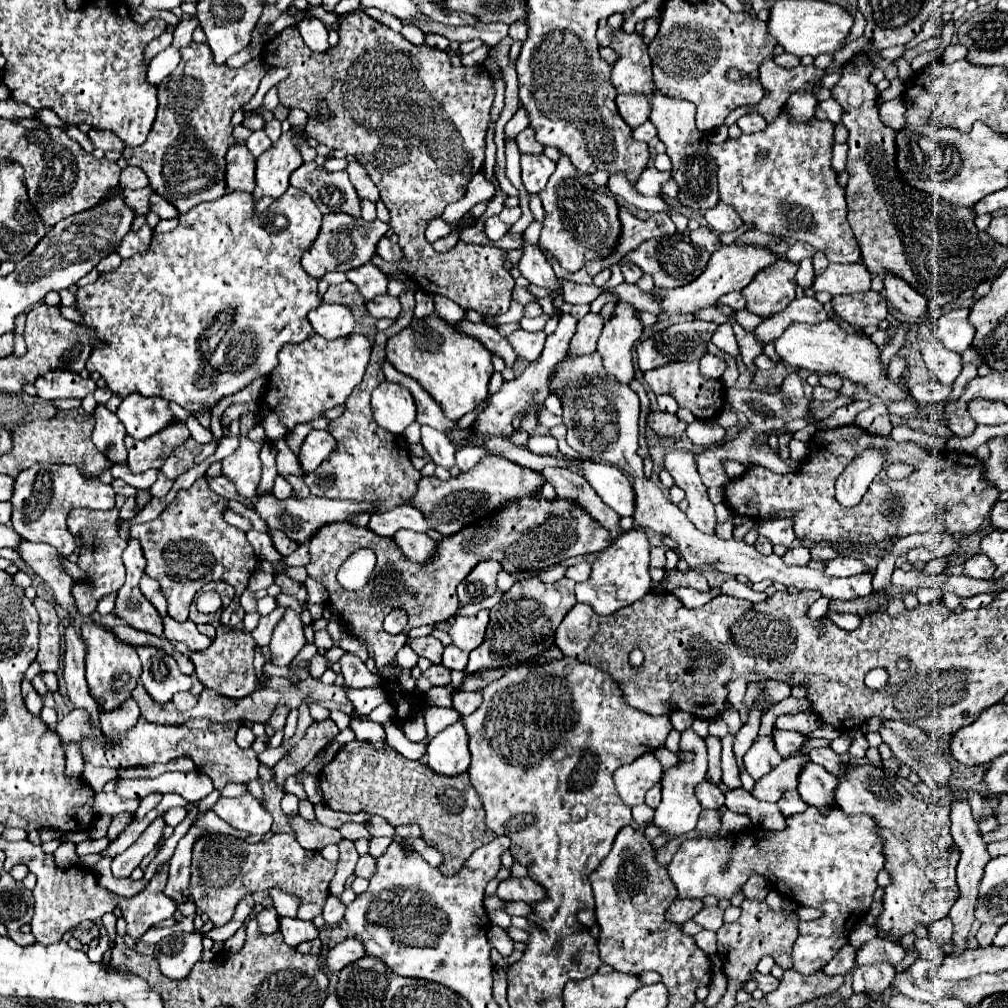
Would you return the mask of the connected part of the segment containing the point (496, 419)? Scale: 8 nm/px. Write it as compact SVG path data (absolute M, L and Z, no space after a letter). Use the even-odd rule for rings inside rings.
M562 315L562 319L558 321L558 327L552 335L548 335L544 351L540 355L538 361L532 361L524 373L512 381L506 381L498 393L488 397L486 407L476 415L476 421L470 425L472 433L478 439L492 439L492 435L496 437L510 437L514 431L526 431L526 433L534 433L540 427L538 421L538 407L544 407L544 401L552 395L548 383L554 379L556 375L556 365L566 357L568 351L568 343L576 331L576 319L570 315Z

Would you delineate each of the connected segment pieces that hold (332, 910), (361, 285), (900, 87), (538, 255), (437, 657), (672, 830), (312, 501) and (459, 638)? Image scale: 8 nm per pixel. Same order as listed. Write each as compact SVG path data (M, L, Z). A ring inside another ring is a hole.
M330 895L328 897L328 901L326 901L326 905L324 905L324 911L322 911L322 917L324 917L324 921L328 923L328 925L332 925L332 923L338 923L342 917L344 917L344 903L338 899L338 897L334 897L334 895Z
M374 263L352 269L346 273L346 277L360 289L366 303L370 303L376 295L384 295L388 291L388 277Z
M896 77L890 81L890 86L881 93L884 101L890 101L896 97L899 97L904 92L904 84L900 81L899 77Z
M522 241L522 259L518 263L518 269L522 277L526 277L530 283L538 287L548 287L552 291L560 289L552 265L546 261L546 255L538 245L530 245L528 241Z
M428 635L418 637L410 641L412 649L420 655L420 657L430 659L433 664L440 664L444 651L444 645L434 636Z
M692 728L681 733L680 748L693 751L695 754L694 761L680 763L680 765L668 769L662 775L662 803L658 805L656 815L654 815L654 825L662 833L666 833L670 839L676 839L676 837L680 837L684 833L690 833L696 827L702 807L700 807L698 799L694 797L694 787L706 779L706 769L708 769L706 744L704 739L698 736Z
M264 493L258 497L258 501L254 503L254 511L268 523L270 529L280 529L284 531L290 539L298 541L298 543L306 543L322 525L332 523L332 521L346 521L352 513L362 513L368 511L372 513L372 505L368 503L350 503L350 501L334 501L334 499L324 499L324 497L306 497L306 499L298 499L298 497L288 497L288 499L276 499L274 493Z
M480 609L472 617L458 617L452 623L448 635L452 637L452 643L456 647L464 651L472 651L484 641L486 625L488 625L488 609Z

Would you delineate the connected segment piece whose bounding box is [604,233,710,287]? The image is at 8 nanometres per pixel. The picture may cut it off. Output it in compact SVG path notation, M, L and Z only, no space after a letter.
M686 233L654 237L654 239L648 239L642 245L638 245L634 251L626 253L618 263L614 263L610 267L612 277L604 287L616 287L616 285L622 283L622 271L620 271L622 263L638 265L646 275L652 275L656 287L680 287L680 285L686 285L686 283L694 281L706 269L708 259L710 259L710 253L704 247L692 245L692 241L690 241L690 237Z

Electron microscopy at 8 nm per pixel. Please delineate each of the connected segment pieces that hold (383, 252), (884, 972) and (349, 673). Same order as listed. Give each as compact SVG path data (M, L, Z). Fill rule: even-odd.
M382 237L382 239L378 241L378 251L376 251L376 253L378 253L384 261L392 261L392 263L400 263L400 259L404 259L400 247L394 245L394 243L390 243L390 239L386 239L386 237Z
M872 963L872 965L860 965L852 971L854 977L854 991L870 991L874 995L880 995L884 989L888 989L896 977L896 969L890 963Z
M344 653L340 657L340 665L342 665L344 681L352 689L360 689L360 687L382 687L384 685L384 679L380 675L372 673L360 661L360 657L356 657L354 653Z

